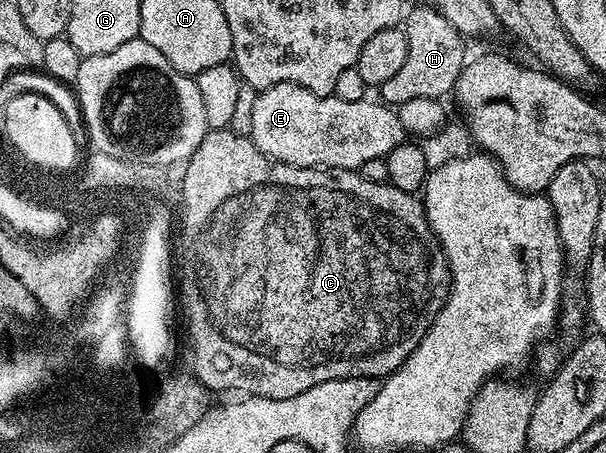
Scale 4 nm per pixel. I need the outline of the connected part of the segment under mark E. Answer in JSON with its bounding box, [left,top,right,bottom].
[247,84,407,170]

